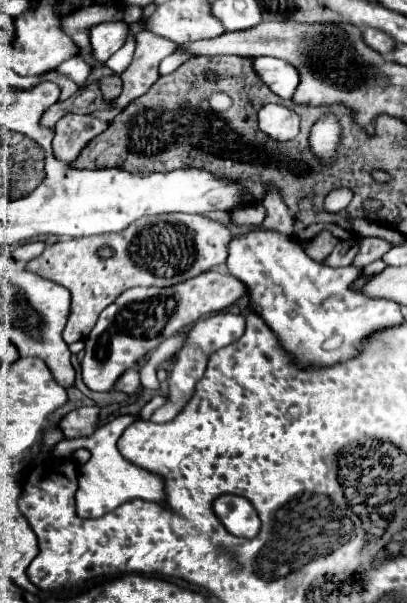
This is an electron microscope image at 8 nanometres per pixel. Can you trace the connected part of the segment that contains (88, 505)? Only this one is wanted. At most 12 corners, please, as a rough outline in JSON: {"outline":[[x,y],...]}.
{"outline":[[115,417],[89,437],[63,437],[59,459],[87,449],[77,515],[101,517],[135,499],[165,503],[161,477],[115,447],[137,417]]}

